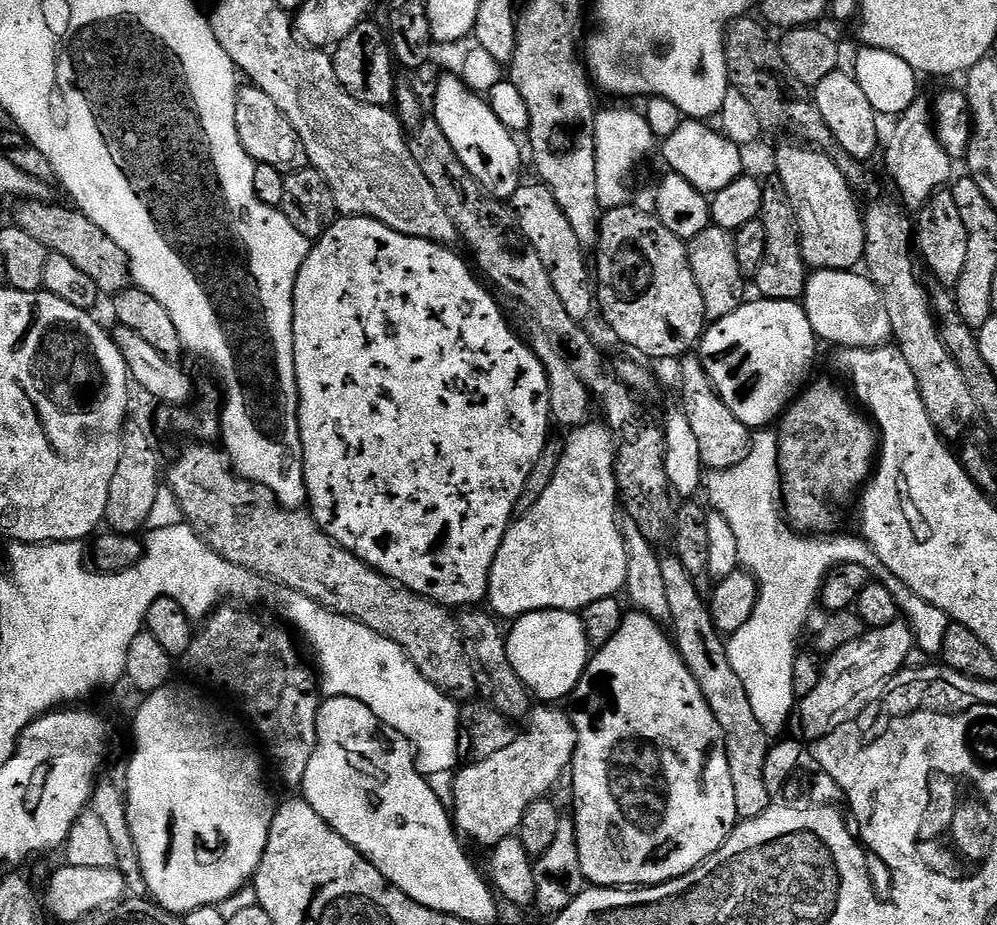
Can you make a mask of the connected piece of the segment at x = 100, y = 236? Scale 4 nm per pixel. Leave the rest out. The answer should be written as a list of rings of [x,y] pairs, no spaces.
[[[20,200],[15,205],[16,220],[15,227],[26,230],[30,238],[42,242],[42,246],[48,248],[51,254],[62,254],[62,258],[70,258],[78,270],[82,270],[94,281],[94,286],[98,286],[101,294],[115,294],[129,287],[132,278],[132,265],[128,262],[128,256],[102,230],[92,221],[89,216],[77,210],[75,207],[67,206],[63,208],[60,204],[52,204],[48,200]]]

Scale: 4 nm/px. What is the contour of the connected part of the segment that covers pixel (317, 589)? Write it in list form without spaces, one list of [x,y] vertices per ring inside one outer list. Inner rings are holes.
[[[192,442],[187,446],[189,448],[182,449],[180,457],[169,468],[167,465],[166,488],[172,491],[184,515],[181,517],[218,555],[255,572],[265,581],[272,583],[273,580],[280,588],[288,588],[318,602],[327,611],[358,621],[362,626],[382,634],[382,638],[390,638],[390,642],[404,649],[422,678],[429,680],[451,700],[468,702],[477,695],[474,670],[470,670],[470,658],[466,658],[466,646],[462,646],[462,634],[456,624],[456,616],[449,609],[427,600],[425,596],[414,594],[409,588],[403,588],[362,562],[354,553],[325,534],[311,511],[281,508],[274,493],[266,490],[266,486],[237,476],[226,463],[225,453],[219,447],[204,442]]]

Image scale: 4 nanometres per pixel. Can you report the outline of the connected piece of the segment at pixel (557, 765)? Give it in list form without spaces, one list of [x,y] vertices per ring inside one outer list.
[[[536,706],[531,709],[527,717],[528,729],[521,731],[506,750],[493,754],[490,758],[472,760],[465,763],[455,773],[456,781],[452,784],[452,796],[456,799],[456,812],[454,808],[454,824],[465,837],[485,844],[488,850],[496,847],[507,836],[513,835],[522,822],[522,814],[526,814],[526,806],[532,800],[538,800],[549,795],[548,792],[560,780],[560,775],[567,773],[572,766],[572,755],[576,753],[576,731],[572,725],[571,715],[564,712],[560,706]]]

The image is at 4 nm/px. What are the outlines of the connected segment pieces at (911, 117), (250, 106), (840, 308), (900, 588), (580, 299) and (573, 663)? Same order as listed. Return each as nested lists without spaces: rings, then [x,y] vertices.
[[[918,98],[895,124],[896,129],[888,140],[888,168],[892,171],[892,180],[896,183],[897,190],[900,191],[899,199],[903,207],[908,210],[919,210],[935,192],[941,191],[953,179],[954,162],[936,137],[934,112],[929,101],[927,104],[924,98]]]
[[[255,86],[241,87],[236,93],[236,121],[238,136],[242,138],[242,146],[246,154],[257,164],[274,166],[282,173],[297,172],[309,167],[306,146],[302,138],[298,138],[298,130],[290,126],[286,114],[274,106],[270,94]]]
[[[822,268],[809,275],[802,303],[817,341],[842,348],[878,348],[893,339],[890,313],[878,286],[856,270]]]
[[[760,430],[751,437],[748,445],[748,453],[742,462],[729,469],[720,471],[709,471],[706,476],[706,492],[708,490],[707,503],[726,522],[730,522],[730,527],[734,530],[734,535],[738,537],[738,558],[740,568],[749,572],[756,580],[756,585],[760,587],[758,602],[754,606],[754,614],[750,614],[750,622],[742,626],[742,630],[731,633],[727,637],[728,657],[730,666],[734,666],[734,674],[738,674],[742,686],[746,686],[746,694],[750,698],[750,706],[754,709],[754,715],[758,718],[758,723],[762,725],[762,730],[770,738],[781,735],[780,731],[784,727],[789,727],[794,716],[794,709],[798,703],[798,697],[794,694],[794,662],[800,635],[804,632],[804,627],[808,624],[808,615],[812,612],[812,607],[817,607],[820,599],[820,587],[824,584],[824,579],[840,564],[853,564],[854,566],[866,566],[866,570],[871,579],[886,586],[890,594],[894,595],[894,602],[900,608],[903,619],[911,626],[913,641],[926,654],[939,655],[942,642],[945,641],[946,630],[952,623],[948,615],[936,606],[931,606],[925,599],[918,597],[906,587],[896,574],[886,570],[878,554],[859,535],[840,536],[841,534],[805,534],[797,532],[788,523],[782,511],[782,497],[780,494],[780,441],[777,433],[772,430]]]
[[[539,182],[521,183],[520,188],[512,196],[510,207],[516,213],[516,221],[524,239],[538,250],[538,258],[548,267],[550,282],[554,282],[554,290],[558,290],[558,298],[562,298],[564,307],[570,318],[584,322],[594,312],[594,284],[590,279],[590,264],[584,261],[586,250],[574,235],[566,214],[562,214],[562,206],[554,202],[554,194],[545,184]]]
[[[562,610],[527,612],[507,633],[510,666],[522,678],[529,693],[540,702],[564,702],[578,686],[590,659],[586,630],[579,615]]]

